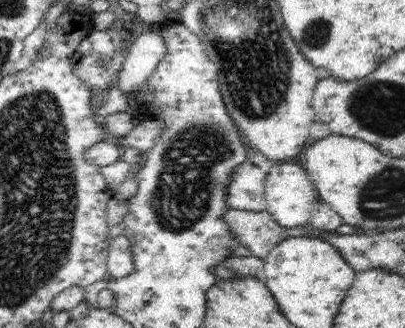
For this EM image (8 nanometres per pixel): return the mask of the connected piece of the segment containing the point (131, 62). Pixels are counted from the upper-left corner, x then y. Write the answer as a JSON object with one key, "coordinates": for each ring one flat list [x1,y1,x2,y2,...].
{"coordinates":[[149,23,148,29,136,37,131,50,126,54,126,61,122,64,120,72,115,75,117,87,128,94,138,85,146,83,146,79,158,67,160,59,166,53,164,38,158,32,159,23]]}

